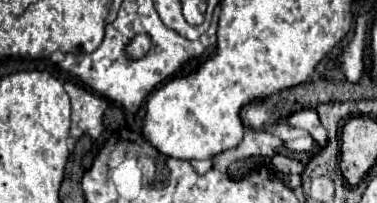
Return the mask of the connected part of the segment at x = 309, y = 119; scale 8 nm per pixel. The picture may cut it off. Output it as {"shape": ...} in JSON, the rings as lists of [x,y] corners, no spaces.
{"shape":[[[314,108],[298,110],[298,112],[290,114],[284,122],[286,122],[288,126],[292,126],[292,128],[304,128],[304,130],[308,130],[308,132],[310,132],[310,136],[312,136],[314,140],[318,140],[318,142],[320,142],[320,146],[326,146],[328,136],[326,136],[326,130],[324,130],[324,126],[320,124],[318,112],[316,112]]]}

